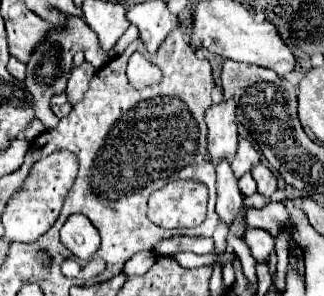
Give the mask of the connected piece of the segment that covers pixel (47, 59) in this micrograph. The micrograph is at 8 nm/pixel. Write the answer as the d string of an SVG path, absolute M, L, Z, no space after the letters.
M70 17L66 29L52 29L50 35L44 39L44 43L34 51L30 63L28 63L28 75L26 75L26 87L34 97L34 107L36 107L36 117L46 125L46 129L54 129L58 125L58 117L50 111L50 97L56 93L64 93L66 81L72 69L72 57L80 49L90 49L88 41L98 41L96 33L90 31L90 27L76 17Z

